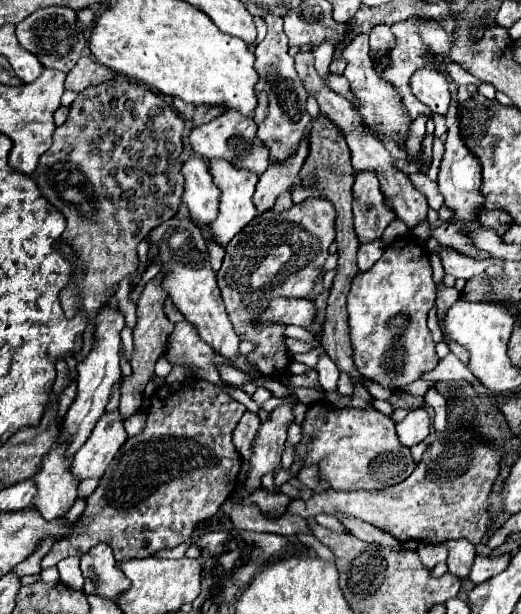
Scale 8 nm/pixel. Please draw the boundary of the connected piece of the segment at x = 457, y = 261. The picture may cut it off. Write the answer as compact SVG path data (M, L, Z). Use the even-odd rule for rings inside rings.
M437 246L437 256L441 258L441 264L445 268L445 274L451 274L455 278L469 280L473 276L481 276L489 266L503 266L505 260L499 258L487 258L487 260L471 260L469 256L457 252L449 246Z

